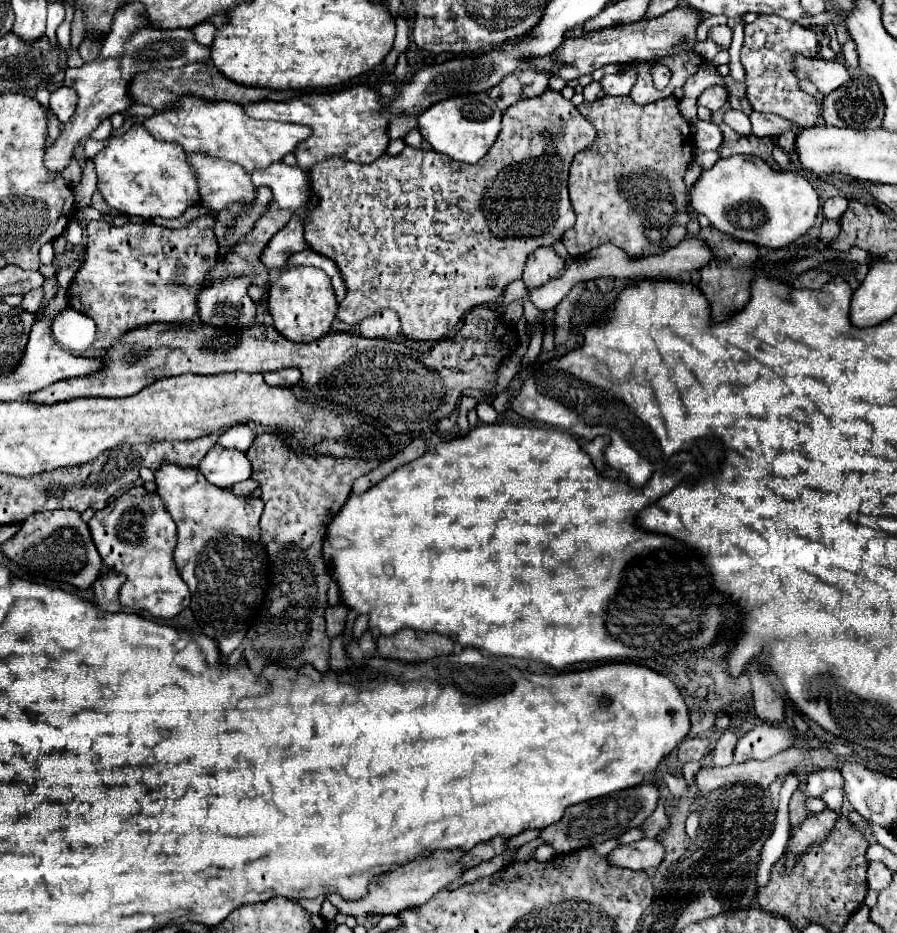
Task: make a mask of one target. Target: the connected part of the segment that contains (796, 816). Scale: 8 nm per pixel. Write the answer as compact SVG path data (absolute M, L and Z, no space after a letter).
M795 790L795 792L793 792L791 804L789 804L789 812L791 812L791 826L797 824L797 820L801 820L803 816L811 814L811 812L805 808L805 794L803 794L803 790Z

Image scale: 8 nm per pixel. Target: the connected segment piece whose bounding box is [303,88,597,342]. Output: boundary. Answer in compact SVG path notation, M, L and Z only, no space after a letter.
M545 90L541 96L537 98L529 98L523 102L513 104L513 108L507 108L503 112L503 122L501 122L501 132L493 144L493 148L483 156L481 164L457 164L455 160L451 160L449 156L435 152L435 150L417 150L411 146L405 146L405 150L397 156L389 156L383 154L381 158L377 158L371 164L357 164L357 162L349 162L345 158L329 158L323 162L317 162L307 174L311 180L311 192L315 198L315 206L309 212L307 220L305 220L305 242L309 244L311 250L331 258L343 280L347 286L347 294L343 298L343 302L339 304L339 312L337 318L341 316L341 322L345 324L359 324L363 318L375 314L377 310L383 308L391 308L399 314L401 320L401 330L407 338L413 340L443 340L449 338L455 332L455 326L461 322L461 318L473 310L479 304L491 304L497 302L497 298L503 296L503 290L509 282L519 280L525 260L527 256L537 250L539 246L553 246L553 242L561 240L563 232L569 230L575 224L575 212L573 206L569 202L569 194L567 194L567 174L569 174L569 166L571 160L577 152L581 152L583 148L587 148L587 144L593 144L593 140L597 138L597 132L593 132L593 126L579 116L575 104L571 100L565 100L559 92L555 90Z

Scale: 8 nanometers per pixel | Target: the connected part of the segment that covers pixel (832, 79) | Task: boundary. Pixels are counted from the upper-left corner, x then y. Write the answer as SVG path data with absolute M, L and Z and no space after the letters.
M805 56L795 58L795 74L797 78L809 78L823 96L831 94L849 80L849 70L841 62Z

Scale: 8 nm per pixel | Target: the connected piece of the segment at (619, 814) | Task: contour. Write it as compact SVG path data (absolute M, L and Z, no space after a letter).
M641 782L633 788L619 790L619 792L601 796L601 798L595 798L595 800L587 800L587 802L569 806L565 816L557 824L543 828L541 838L545 838L547 844L551 844L555 848L557 854L571 852L571 850L583 848L583 846L595 846L595 844L601 844L605 840L611 840L611 838L619 838L627 830L639 828L653 814L653 810L657 808L659 796L661 794L659 794L657 784Z

